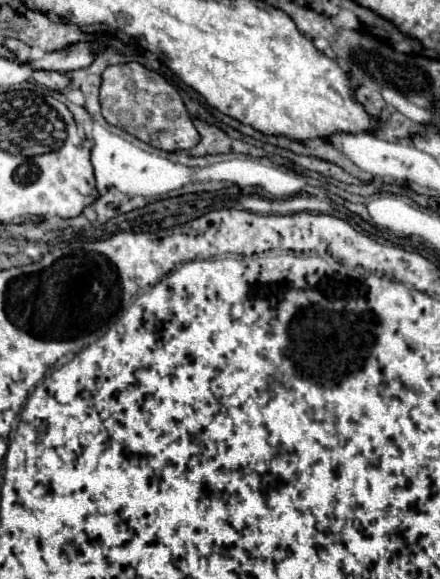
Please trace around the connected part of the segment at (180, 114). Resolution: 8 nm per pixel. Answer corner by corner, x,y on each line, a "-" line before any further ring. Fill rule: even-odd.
138,62
108,66
102,74
100,88
102,116
112,126
126,130
138,140
168,152
190,150
198,144
198,132
184,108
184,102
174,86
170,86
160,74
144,68

